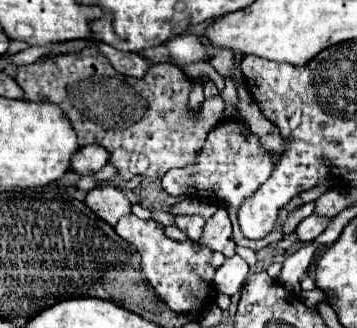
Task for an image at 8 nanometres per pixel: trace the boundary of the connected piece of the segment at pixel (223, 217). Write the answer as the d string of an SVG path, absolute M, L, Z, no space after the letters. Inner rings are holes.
M217 211L211 219L205 223L205 231L199 239L203 245L209 245L213 251L221 251L225 257L235 254L236 244L231 239L231 221L227 217L227 211Z

